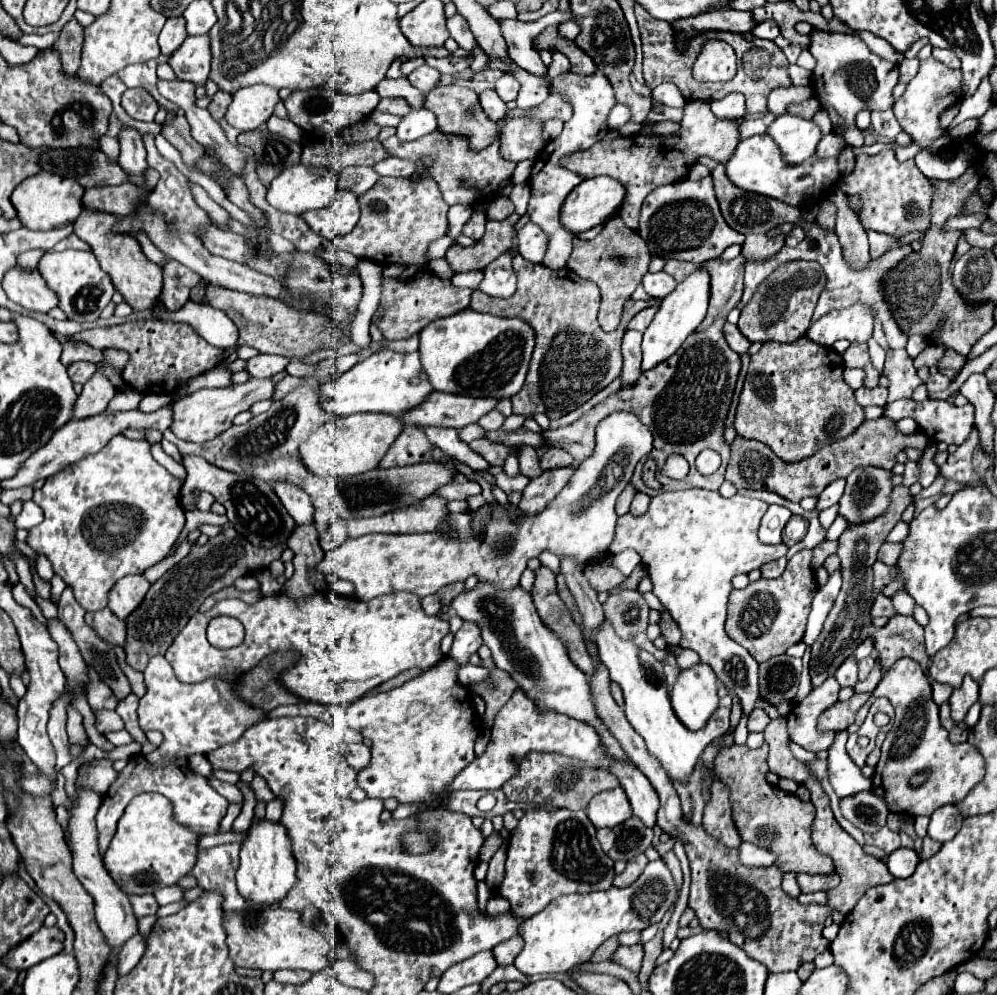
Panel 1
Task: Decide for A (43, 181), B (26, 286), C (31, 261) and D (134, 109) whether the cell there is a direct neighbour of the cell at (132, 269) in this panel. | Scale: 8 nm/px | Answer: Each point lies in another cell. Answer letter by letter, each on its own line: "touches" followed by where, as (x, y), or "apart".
A: touches (79, 214)
B: apart
C: apart
D: apart

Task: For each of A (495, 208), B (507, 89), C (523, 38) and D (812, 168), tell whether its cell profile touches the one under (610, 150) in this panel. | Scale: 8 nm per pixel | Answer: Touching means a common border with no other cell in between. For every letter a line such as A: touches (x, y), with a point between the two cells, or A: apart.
A: apart
B: apart
C: apart
D: touches (733, 151)

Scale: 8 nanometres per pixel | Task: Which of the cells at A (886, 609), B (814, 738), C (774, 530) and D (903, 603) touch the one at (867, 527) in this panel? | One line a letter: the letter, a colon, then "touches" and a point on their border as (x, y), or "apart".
A: touches (871, 607)
B: touches (823, 681)
C: apart
D: apart

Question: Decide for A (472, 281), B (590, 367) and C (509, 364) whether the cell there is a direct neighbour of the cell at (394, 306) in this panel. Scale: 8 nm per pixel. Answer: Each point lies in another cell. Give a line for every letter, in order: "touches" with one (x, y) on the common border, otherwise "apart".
A: touches (460, 286)
B: touches (470, 298)
C: touches (442, 317)

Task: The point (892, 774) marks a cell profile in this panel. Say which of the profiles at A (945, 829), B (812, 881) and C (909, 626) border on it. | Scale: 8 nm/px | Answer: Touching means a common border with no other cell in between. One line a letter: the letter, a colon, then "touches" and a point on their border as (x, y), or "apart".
A: touches (941, 806)
B: apart
C: touches (911, 658)

